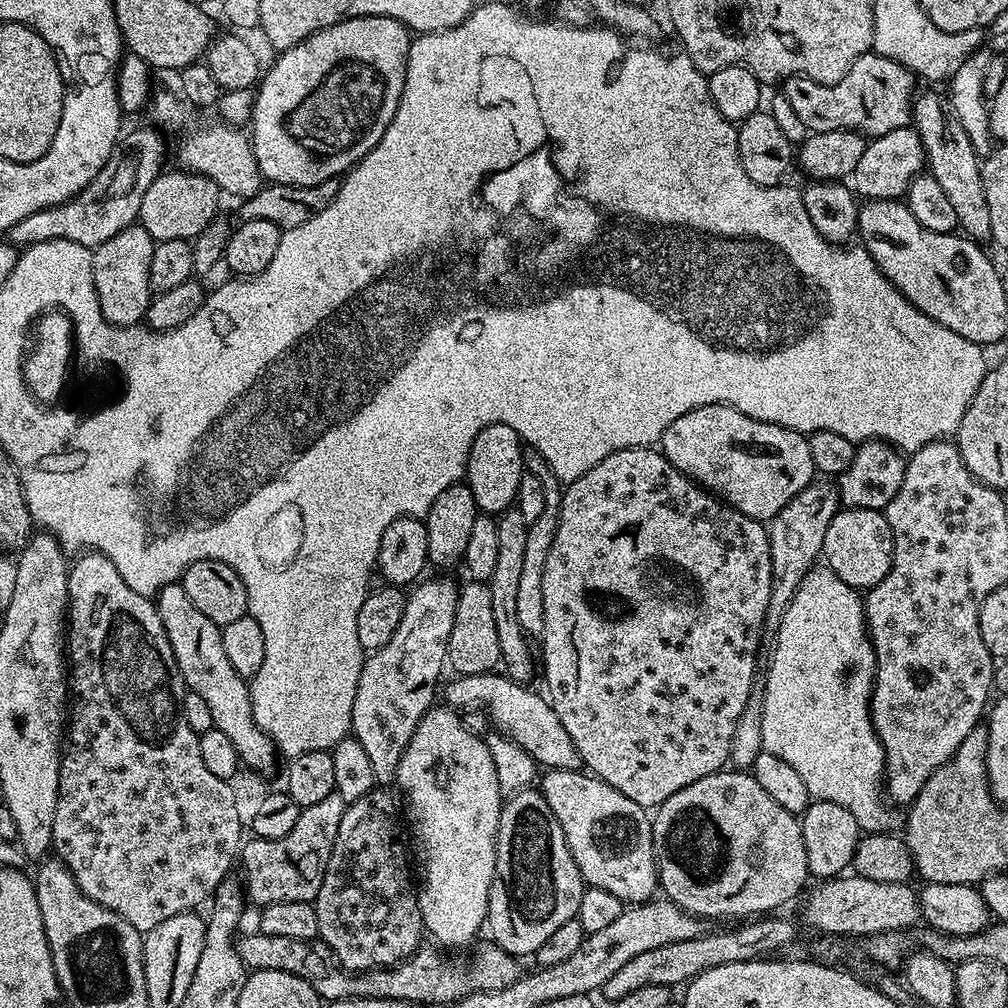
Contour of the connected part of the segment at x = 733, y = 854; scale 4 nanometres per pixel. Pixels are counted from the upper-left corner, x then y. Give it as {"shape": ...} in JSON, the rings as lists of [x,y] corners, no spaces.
{"shape":[[[721,770],[710,774],[706,778],[698,778],[698,782],[690,782],[690,786],[678,790],[678,794],[666,798],[666,802],[662,802],[660,807],[655,809],[651,821],[652,849],[656,855],[656,874],[659,891],[667,899],[673,900],[682,910],[686,910],[695,916],[703,916],[709,922],[715,922],[715,920],[736,922],[741,918],[756,918],[761,914],[775,913],[777,910],[783,909],[780,907],[787,900],[794,899],[796,895],[799,897],[809,883],[809,881],[807,882],[807,880],[810,880],[810,873],[806,862],[806,846],[802,842],[802,830],[800,829],[799,819],[792,816],[790,810],[782,810],[782,806],[778,806],[778,802],[774,802],[774,798],[770,798],[770,794],[766,794],[766,790],[762,790],[762,786],[758,786],[758,782],[747,771]]]}

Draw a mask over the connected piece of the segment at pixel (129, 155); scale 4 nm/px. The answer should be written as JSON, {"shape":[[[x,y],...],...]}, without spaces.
{"shape":[[[147,127],[134,129],[128,136],[128,144],[121,143],[112,151],[106,166],[98,170],[96,177],[78,195],[70,198],[65,204],[38,210],[38,214],[22,218],[8,231],[7,239],[16,246],[41,244],[51,240],[69,240],[95,250],[102,246],[102,242],[110,242],[114,234],[137,223],[142,210],[142,198],[146,198],[150,182],[159,178],[165,167],[163,136],[165,133],[155,127]]]}

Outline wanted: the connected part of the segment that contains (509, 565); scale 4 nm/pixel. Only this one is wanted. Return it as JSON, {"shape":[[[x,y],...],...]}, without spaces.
{"shape":[[[515,506],[499,513],[498,526],[498,563],[494,565],[492,579],[487,581],[490,599],[494,605],[494,627],[498,630],[498,650],[503,675],[517,682],[528,682],[532,671],[537,671],[538,660],[532,657],[529,637],[525,636],[522,626],[518,626],[518,577],[522,575],[522,557],[526,547],[526,534],[529,524]]]}

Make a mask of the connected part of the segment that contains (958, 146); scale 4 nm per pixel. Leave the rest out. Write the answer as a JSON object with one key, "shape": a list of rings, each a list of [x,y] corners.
{"shape":[[[922,92],[913,99],[912,119],[916,122],[924,120],[920,141],[924,147],[927,171],[942,186],[946,198],[950,198],[956,223],[963,235],[977,242],[991,241],[990,206],[986,206],[986,190],[980,173],[982,164],[976,147],[970,142],[966,130],[962,130],[962,122],[958,122],[952,113],[949,101],[941,93],[940,97],[936,92]]]}

